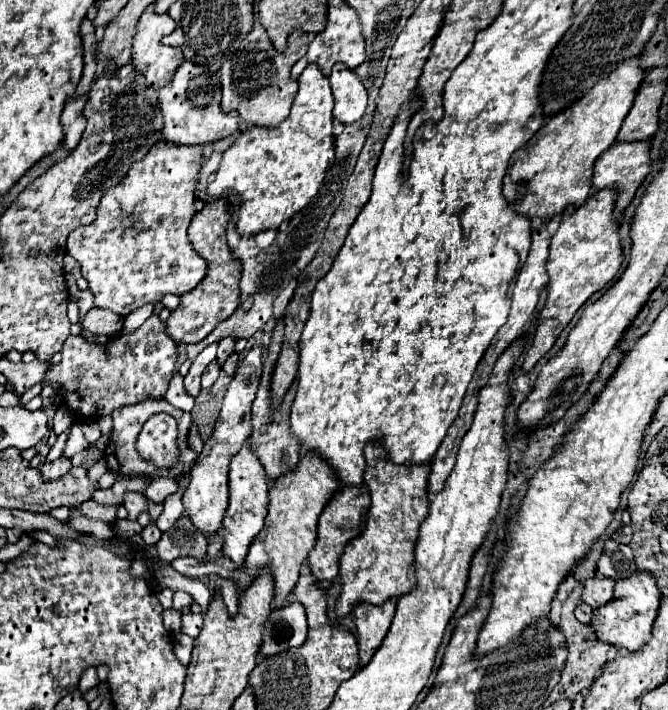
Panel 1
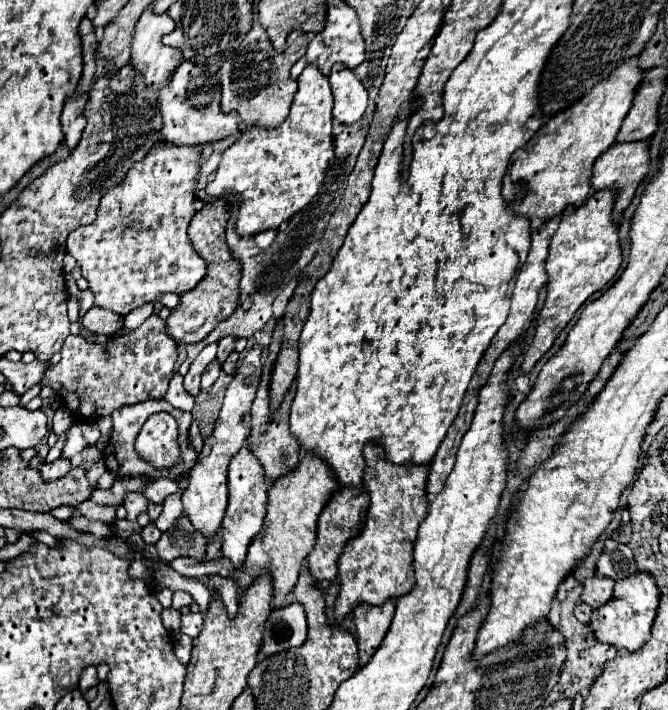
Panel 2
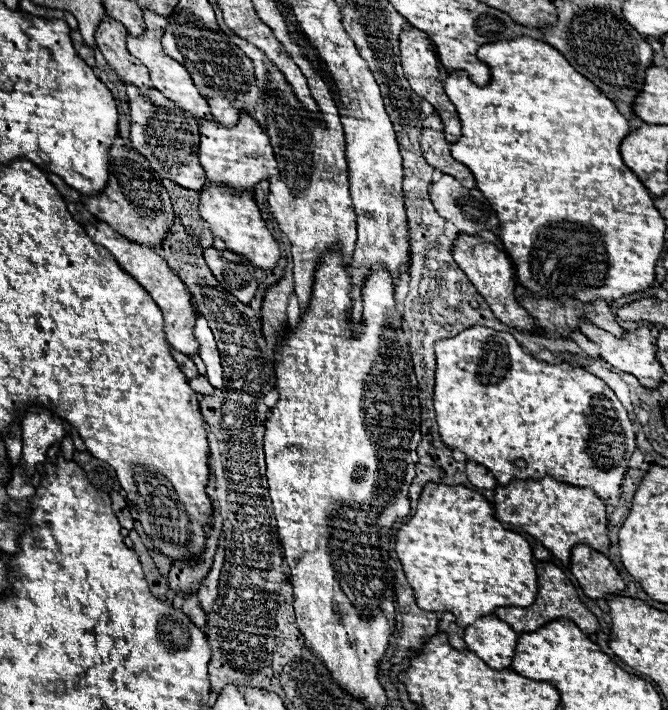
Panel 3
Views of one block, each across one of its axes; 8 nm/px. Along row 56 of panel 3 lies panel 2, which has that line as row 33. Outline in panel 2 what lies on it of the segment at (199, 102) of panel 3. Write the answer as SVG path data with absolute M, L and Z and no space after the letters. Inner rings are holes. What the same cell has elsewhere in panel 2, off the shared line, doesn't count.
M146 8L142 18L138 20L134 42L132 42L132 60L130 60L130 64L136 68L136 74L142 74L146 78L146 84L152 90L164 88L172 80L174 70L184 62L180 48L170 48L170 46L162 44L162 36L170 34L174 28L176 28L174 20L168 14L156 14L152 8Z

